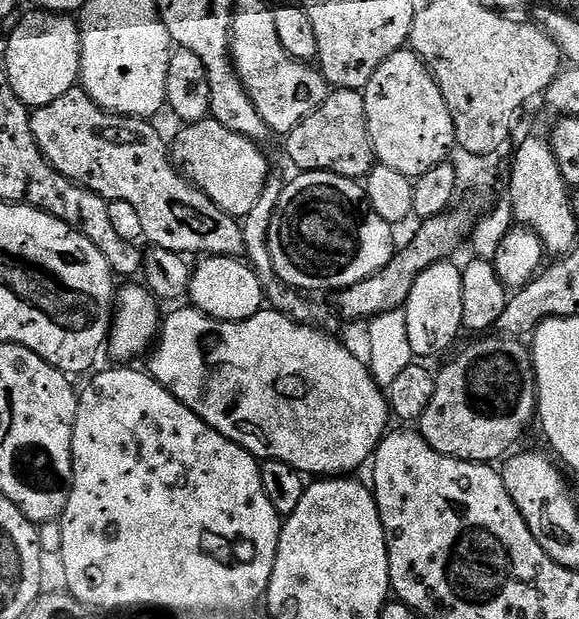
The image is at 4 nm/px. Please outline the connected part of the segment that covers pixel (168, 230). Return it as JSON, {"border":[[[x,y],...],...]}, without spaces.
{"border":[[[80,86],[63,93],[59,101],[51,101],[51,105],[36,108],[31,115],[31,133],[35,141],[40,143],[45,160],[72,183],[78,183],[114,204],[126,203],[137,214],[141,231],[150,239],[148,242],[152,246],[186,257],[200,256],[208,251],[214,255],[244,256],[245,242],[240,222],[223,213],[215,201],[208,199],[177,170],[167,139],[165,143],[164,137],[151,124],[149,119],[139,119],[135,115],[117,115],[114,111],[104,111]]]}

